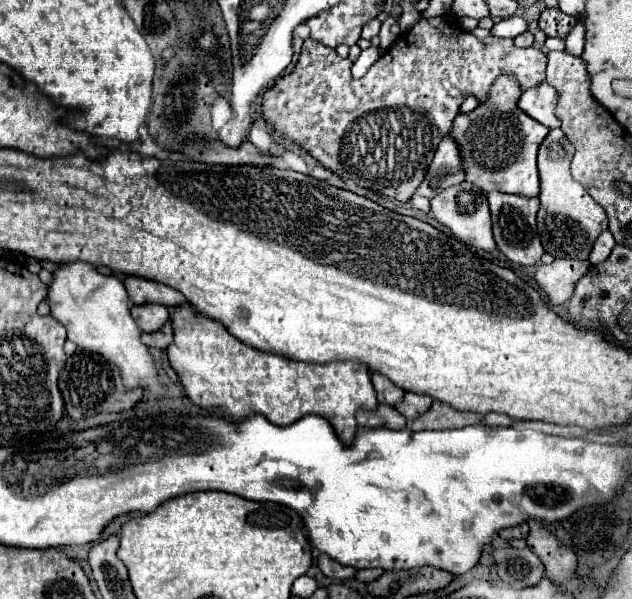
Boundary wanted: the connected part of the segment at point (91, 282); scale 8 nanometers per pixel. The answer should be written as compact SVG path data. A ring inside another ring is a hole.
M63 263L53 271L45 301L49 303L51 315L67 329L67 339L79 347L101 353L107 361L115 363L127 389L143 387L159 397L165 395L167 389L159 383L153 357L141 343L141 331L129 313L131 303L121 279L115 275L101 275L91 263Z

